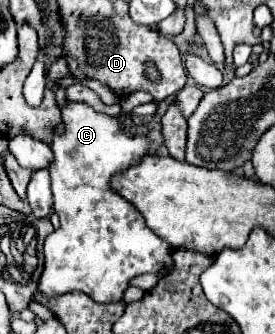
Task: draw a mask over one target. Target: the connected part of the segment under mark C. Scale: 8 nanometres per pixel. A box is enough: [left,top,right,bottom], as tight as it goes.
[38,102,172,302]

